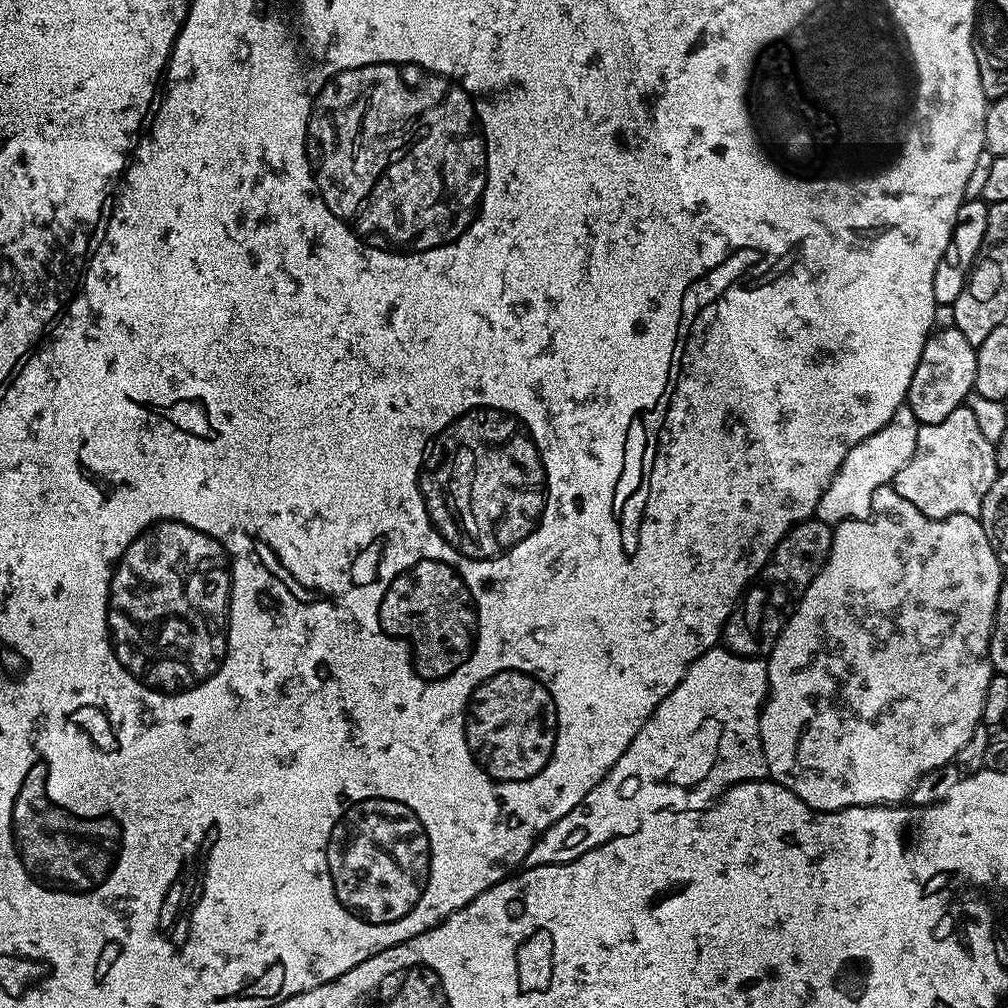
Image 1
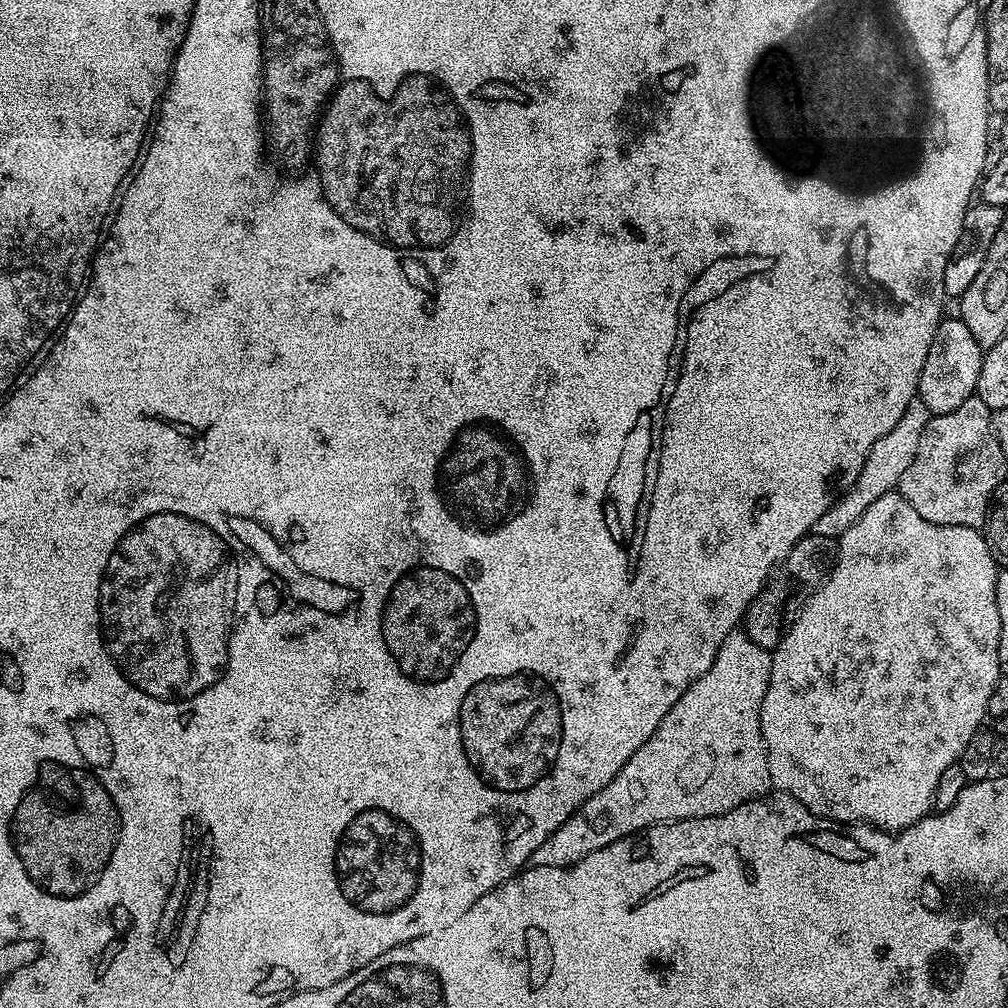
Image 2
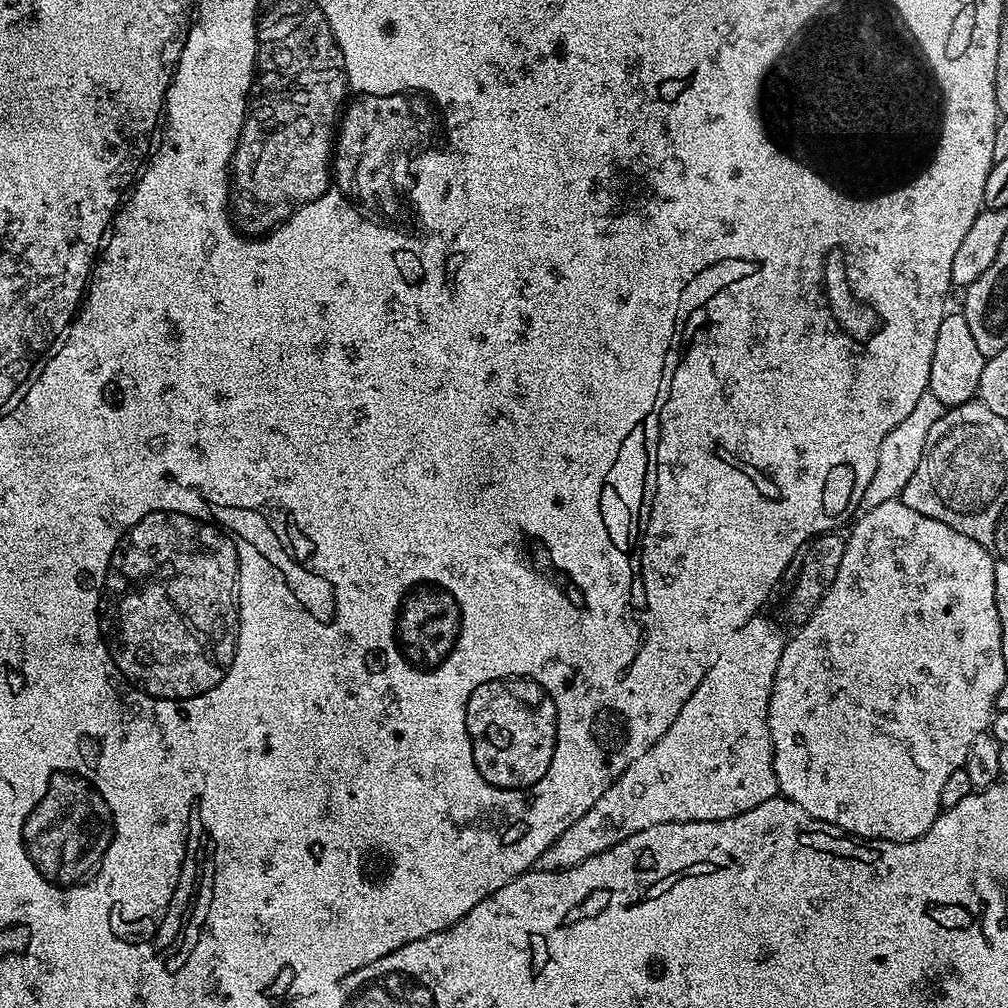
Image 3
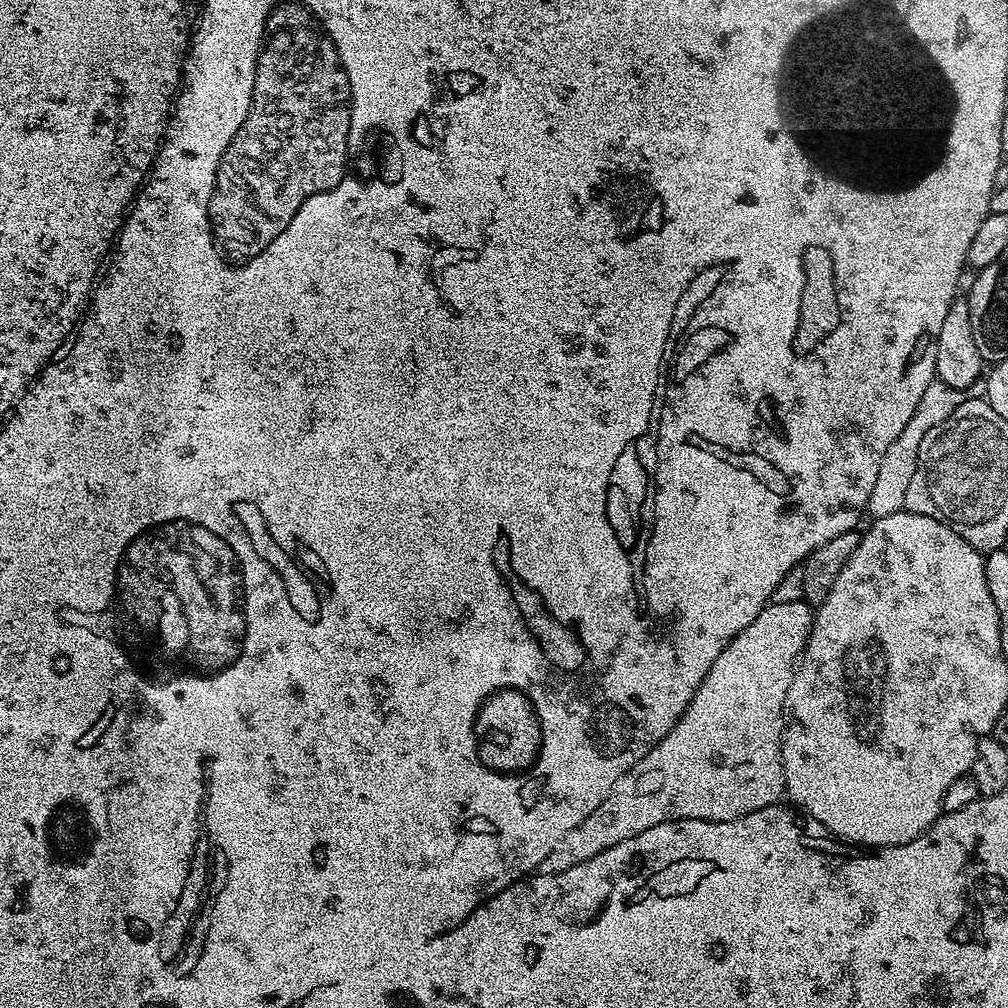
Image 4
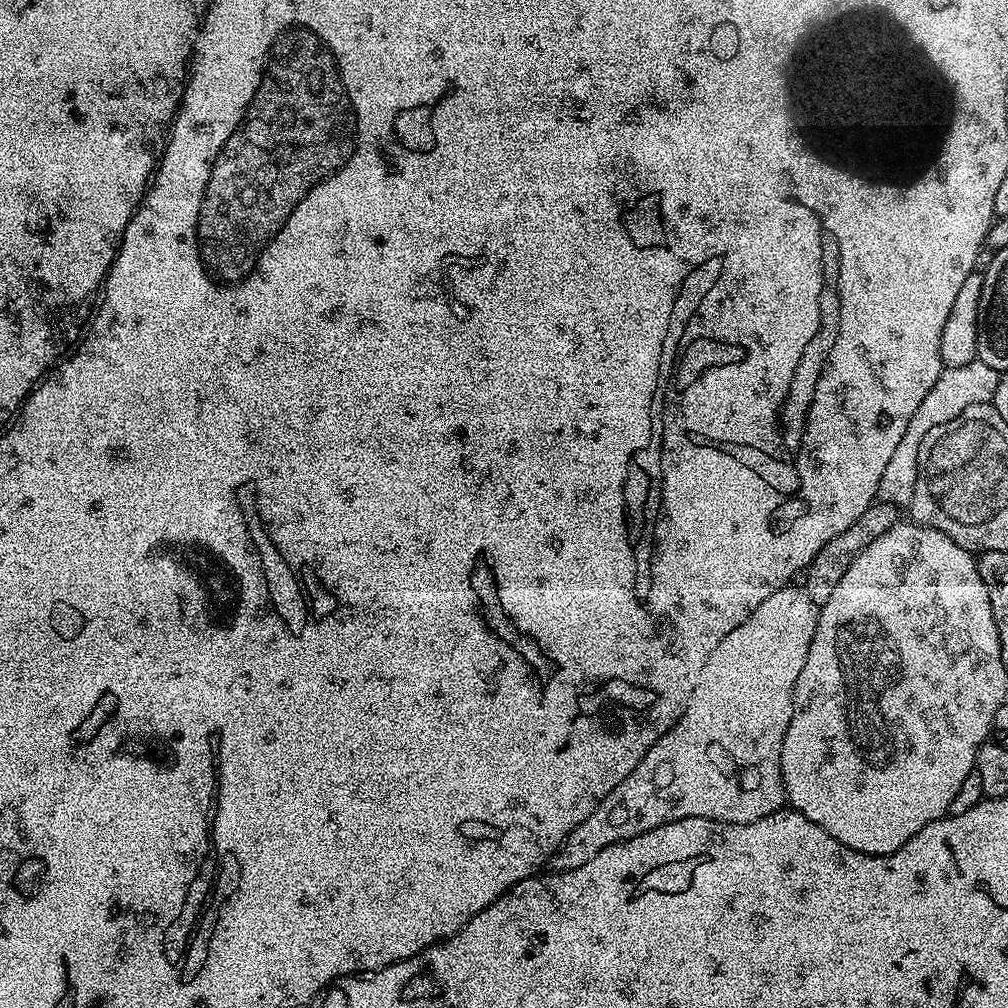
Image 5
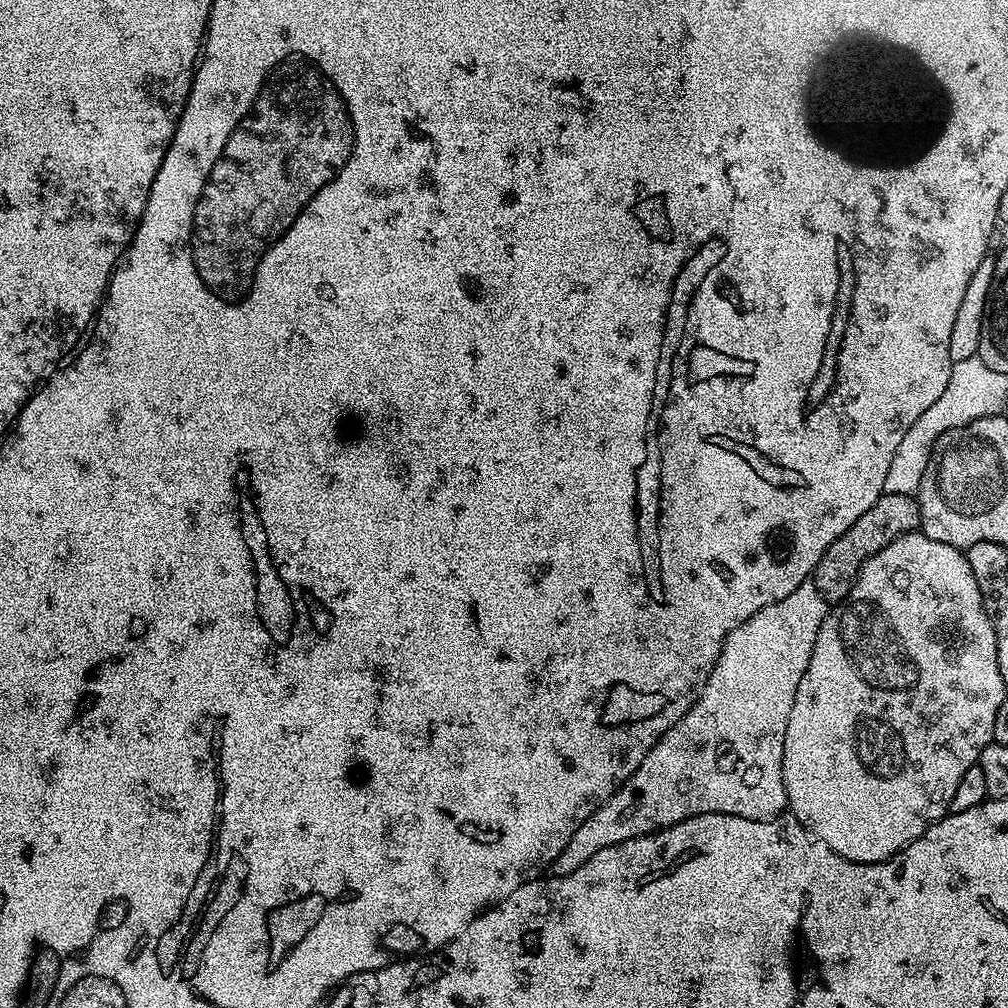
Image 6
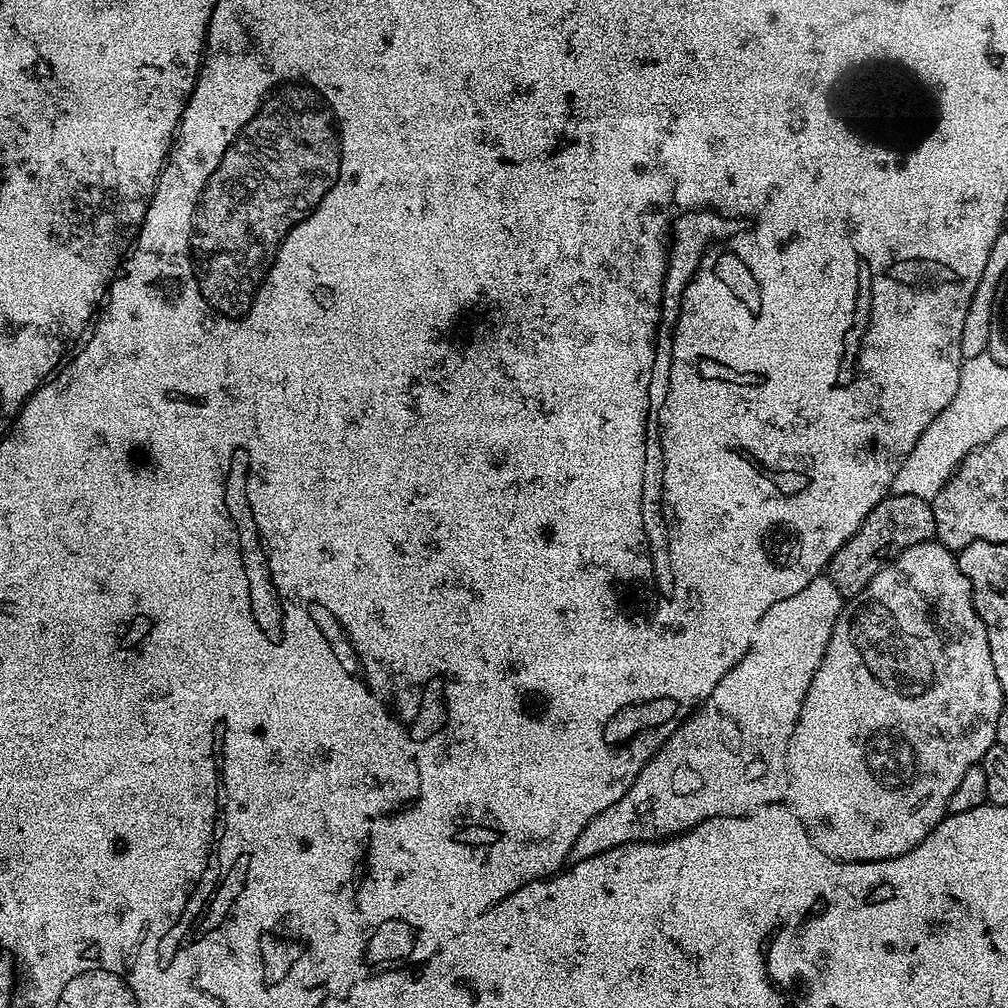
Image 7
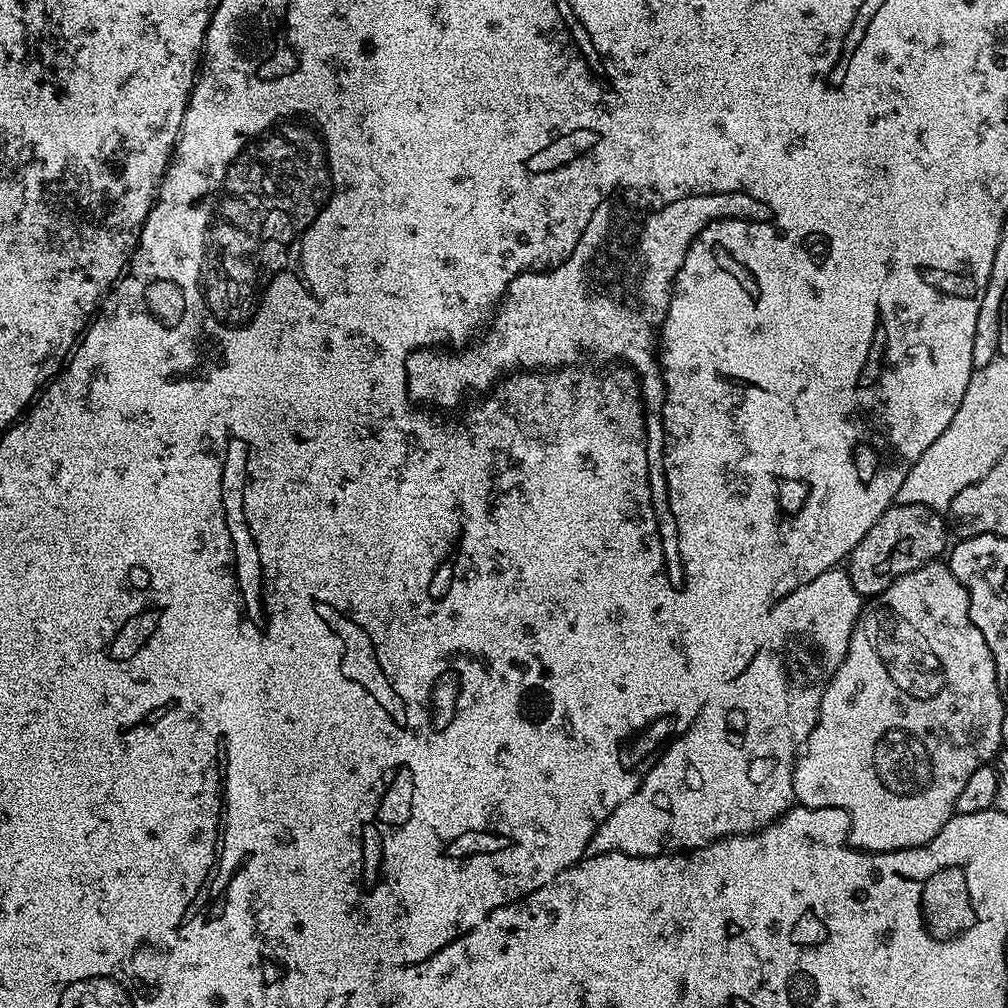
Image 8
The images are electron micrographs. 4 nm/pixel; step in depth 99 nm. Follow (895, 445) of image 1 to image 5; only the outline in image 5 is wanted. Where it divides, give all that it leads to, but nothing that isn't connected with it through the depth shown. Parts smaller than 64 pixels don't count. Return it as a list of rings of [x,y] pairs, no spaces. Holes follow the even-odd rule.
[[[974,359],[966,366],[954,366],[942,369],[938,374],[938,382],[930,389],[930,394],[922,398],[918,410],[914,410],[914,418],[910,418],[910,426],[906,426],[906,434],[890,457],[890,463],[882,474],[882,482],[878,482],[876,495],[879,503],[893,504],[898,510],[907,509],[908,503],[914,498],[914,482],[918,482],[918,446],[922,446],[922,438],[926,438],[926,430],[934,430],[934,426],[942,426],[942,422],[950,422],[950,418],[958,418],[966,406],[989,403],[998,390],[1000,373],[986,362]]]

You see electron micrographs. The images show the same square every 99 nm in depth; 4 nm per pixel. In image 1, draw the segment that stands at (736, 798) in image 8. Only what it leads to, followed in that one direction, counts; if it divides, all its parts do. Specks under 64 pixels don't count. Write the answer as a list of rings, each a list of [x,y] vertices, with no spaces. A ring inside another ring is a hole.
[[[723,646],[706,650],[706,654],[699,656],[688,667],[682,682],[678,682],[678,686],[674,686],[674,690],[670,690],[670,694],[666,694],[666,698],[662,698],[662,702],[658,702],[654,714],[650,714],[650,718],[642,726],[642,730],[638,730],[638,734],[634,734],[634,742],[630,742],[630,746],[626,746],[622,758],[618,758],[618,762],[614,762],[614,766],[605,774],[602,782],[598,782],[598,786],[594,786],[594,790],[590,790],[590,794],[586,794],[586,798],[582,798],[582,802],[578,802],[578,806],[574,806],[574,810],[570,810],[570,814],[558,818],[558,822],[554,822],[554,826],[547,828],[536,839],[534,846],[530,846],[530,854],[526,854],[523,867],[533,868],[534,866],[550,866],[551,864],[574,862],[574,858],[578,858],[582,854],[586,854],[590,850],[610,842],[615,836],[625,836],[634,830],[638,830],[638,826],[645,818],[653,816],[656,812],[702,810],[721,796],[726,788],[731,788],[733,784],[741,784],[747,780],[765,779],[768,776],[768,767],[766,766],[766,758],[762,750],[762,742],[760,741],[760,709],[763,708],[767,695],[768,666],[763,659],[755,656],[735,656],[729,648]]]

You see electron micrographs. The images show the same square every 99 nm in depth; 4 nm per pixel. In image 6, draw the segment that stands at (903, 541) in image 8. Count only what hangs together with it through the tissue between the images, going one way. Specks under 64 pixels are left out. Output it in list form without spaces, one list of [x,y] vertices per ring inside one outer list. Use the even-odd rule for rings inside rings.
[[[885,492],[878,498],[878,502],[874,502],[874,506],[870,506],[870,510],[866,510],[866,514],[862,514],[862,518],[858,518],[858,522],[854,522],[854,526],[850,526],[850,530],[846,530],[846,534],[842,534],[842,538],[830,542],[826,554],[822,554],[814,573],[822,598],[832,606],[841,604],[850,594],[864,563],[878,554],[878,550],[890,546],[894,538],[917,531],[919,526],[919,499],[916,496]]]

